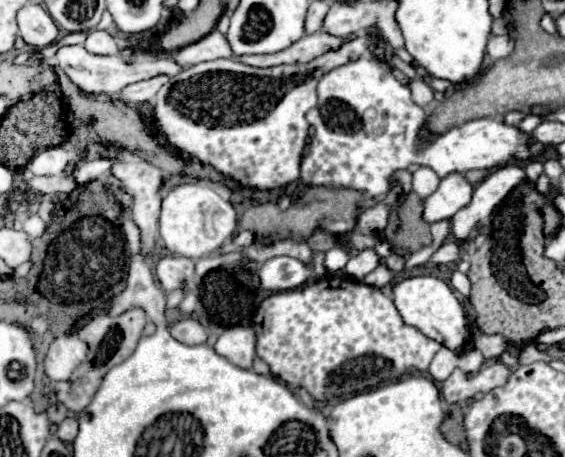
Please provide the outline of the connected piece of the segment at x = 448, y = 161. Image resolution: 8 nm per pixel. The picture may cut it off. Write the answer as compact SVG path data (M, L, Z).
M360 56L356 62L348 62L330 70L318 82L318 106L306 114L310 126L314 126L316 136L312 136L308 146L308 156L302 162L302 176L300 180L308 186L330 186L330 188L354 188L366 192L370 198L378 198L388 194L390 180L394 180L394 172L400 168L408 168L410 164L422 164L432 168L440 178L452 172L468 172L478 168L498 168L512 160L526 162L536 160L546 154L546 146L536 142L532 134L518 130L516 126L506 124L504 120L496 118L478 118L470 120L462 126L450 128L446 134L438 136L436 140L424 142L418 138L420 128L424 126L428 114L414 104L410 88L394 78L394 74L382 68L374 58Z

